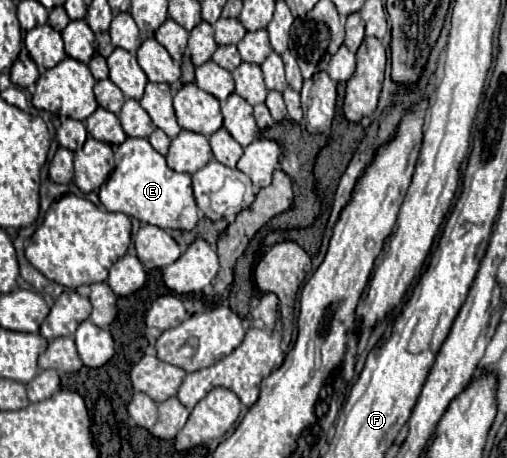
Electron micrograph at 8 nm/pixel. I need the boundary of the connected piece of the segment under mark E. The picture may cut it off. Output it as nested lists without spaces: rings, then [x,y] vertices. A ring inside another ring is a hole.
[[[127,138],[115,148],[115,170],[101,186],[99,200],[109,212],[123,212],[163,230],[193,230],[199,220],[191,176],[173,172],[145,138]]]

